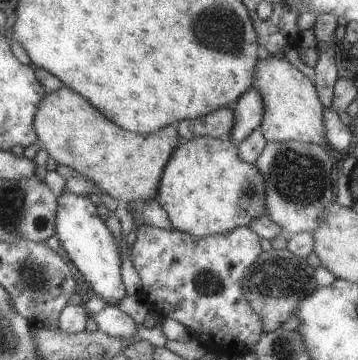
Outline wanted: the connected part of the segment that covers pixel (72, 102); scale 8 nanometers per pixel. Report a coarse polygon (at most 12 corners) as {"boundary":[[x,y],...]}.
{"boundary":[[68,86],[32,128],[55,163],[118,202],[156,196],[171,125],[139,135]]}

